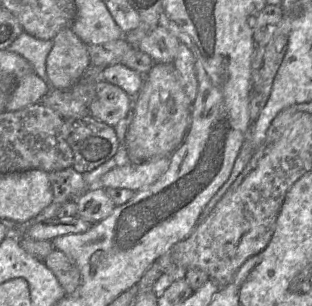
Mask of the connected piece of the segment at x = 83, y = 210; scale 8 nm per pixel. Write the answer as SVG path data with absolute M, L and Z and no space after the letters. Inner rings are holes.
M104 188L90 189L76 200L76 217L93 224L105 219L113 211L115 204Z

